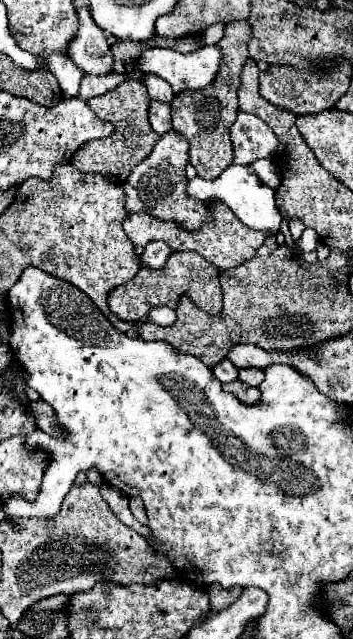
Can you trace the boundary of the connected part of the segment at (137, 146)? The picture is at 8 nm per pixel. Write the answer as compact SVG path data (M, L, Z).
M124 80L114 90L108 90L106 94L88 100L88 106L94 110L94 114L100 120L114 124L114 134L108 136L108 138L102 138L102 140L86 142L72 156L72 166L76 170L82 170L82 172L102 174L102 176L106 176L108 180L112 180L116 184L124 184L126 178L130 176L132 168L152 152L156 140L160 138L150 128L148 102L150 102L150 98L146 94L146 86L142 82L136 82L136 80Z

